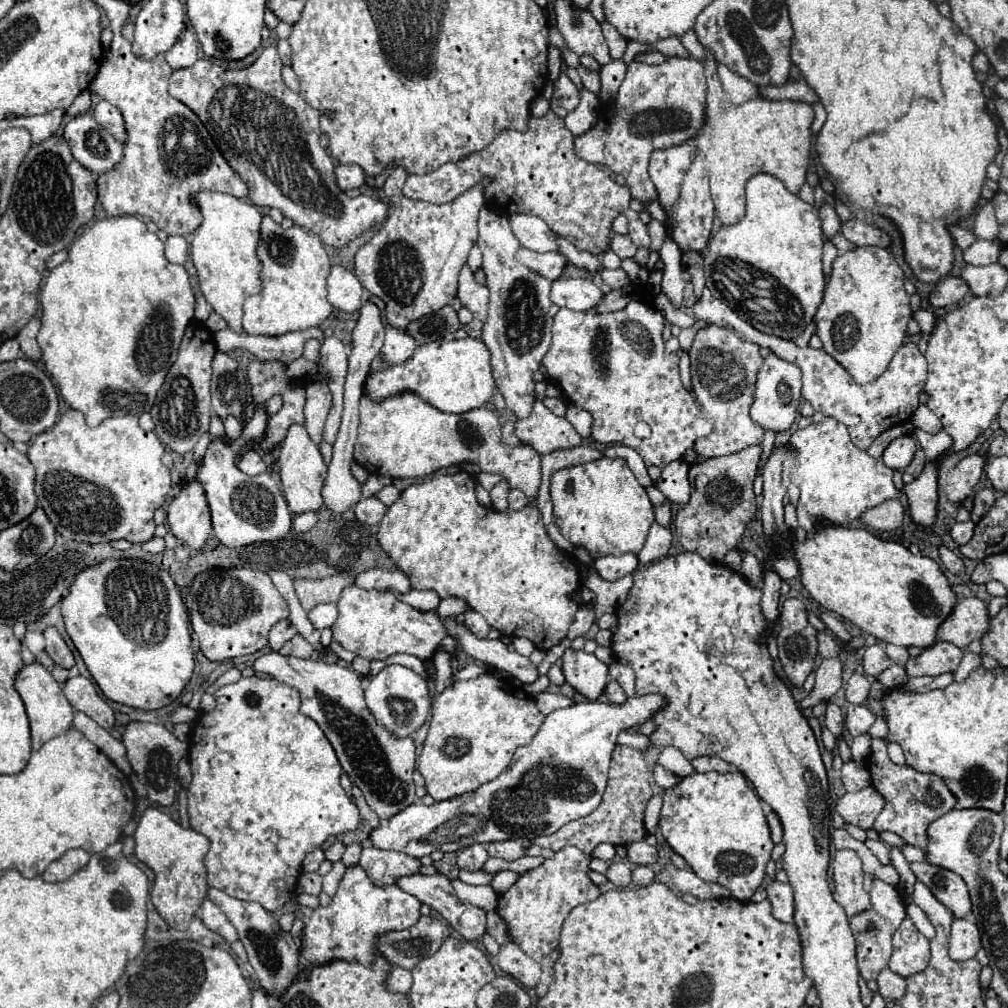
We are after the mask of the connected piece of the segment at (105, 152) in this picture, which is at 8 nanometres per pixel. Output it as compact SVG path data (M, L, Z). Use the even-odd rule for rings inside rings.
M91 113L71 117L65 125L65 141L71 147L73 157L89 171L103 175L123 159L123 145L99 123Z

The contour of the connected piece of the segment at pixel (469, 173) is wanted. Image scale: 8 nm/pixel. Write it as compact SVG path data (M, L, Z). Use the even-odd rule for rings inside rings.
M553 111L543 117L533 117L525 133L511 129L501 131L495 141L479 153L467 155L457 163L445 163L425 175L409 175L403 195L439 205L453 201L483 181L485 185L481 189L487 203L501 205L501 211L509 217L519 213L537 215L557 237L593 255L609 251L613 219L621 215L631 201L627 185L615 183L605 169L577 157L575 135Z

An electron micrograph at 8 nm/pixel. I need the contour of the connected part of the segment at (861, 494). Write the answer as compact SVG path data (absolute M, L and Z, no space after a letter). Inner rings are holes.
M833 417L797 429L789 441L797 449L793 483L799 485L801 497L797 503L797 517L805 531L811 531L817 517L827 517L831 523L850 526L869 507L899 495L893 485L893 469L881 459L871 457L867 451L851 443L847 427Z

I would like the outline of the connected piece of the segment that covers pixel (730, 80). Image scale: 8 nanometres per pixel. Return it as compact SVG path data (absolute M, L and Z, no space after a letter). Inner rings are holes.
M717 63L717 75L721 79L725 97L731 103L739 105L739 103L745 103L747 99L757 97L757 87L753 83L749 83L747 79L743 79L741 75L737 75L731 69L727 69L723 63Z

